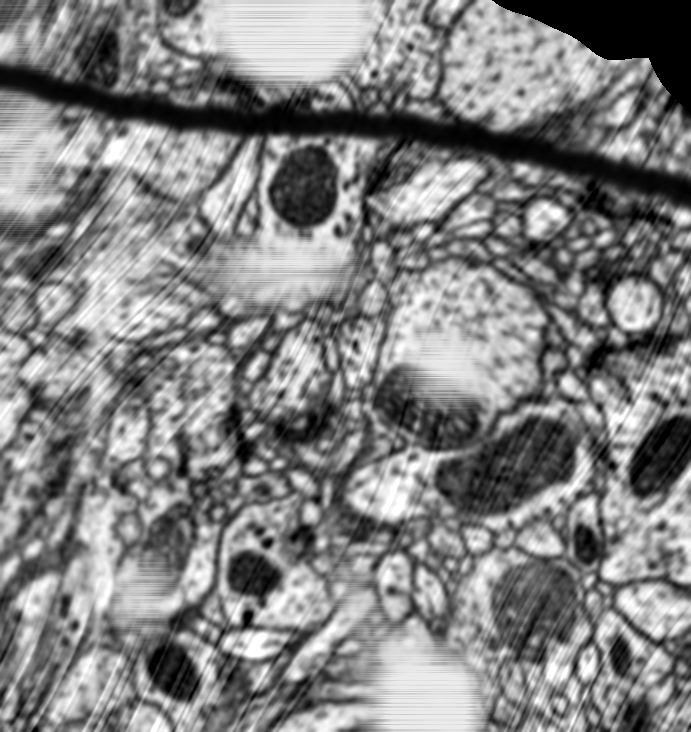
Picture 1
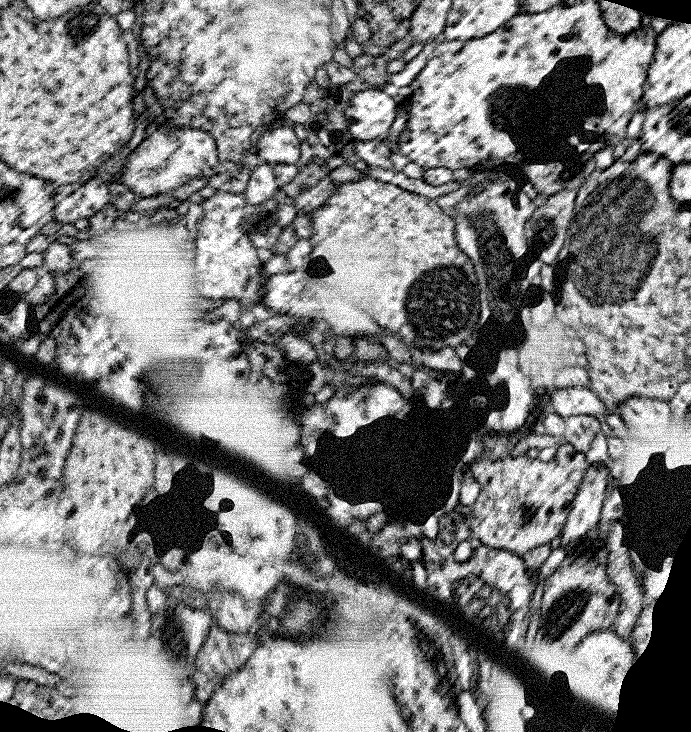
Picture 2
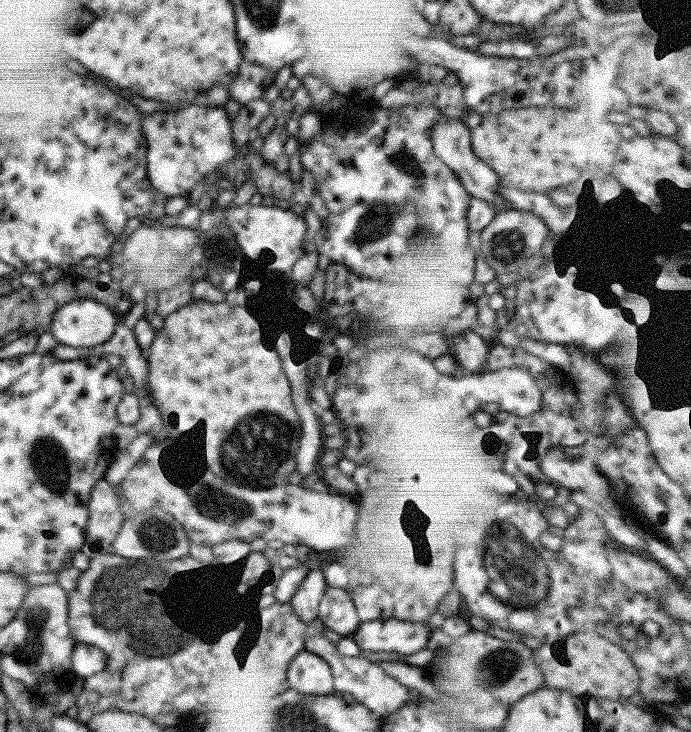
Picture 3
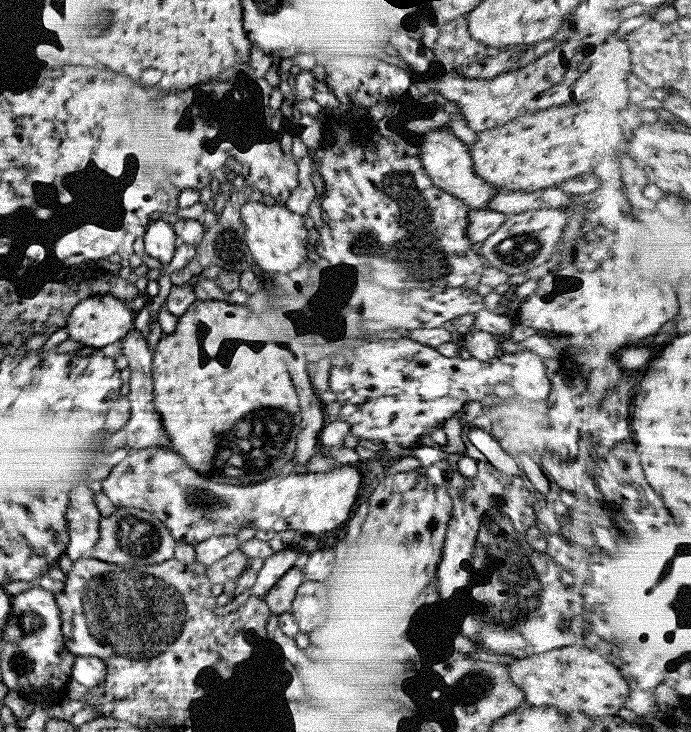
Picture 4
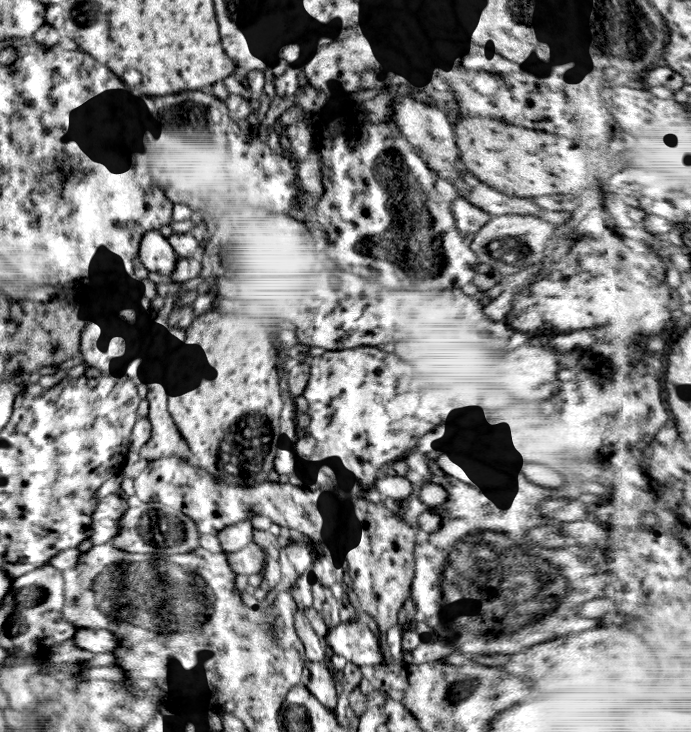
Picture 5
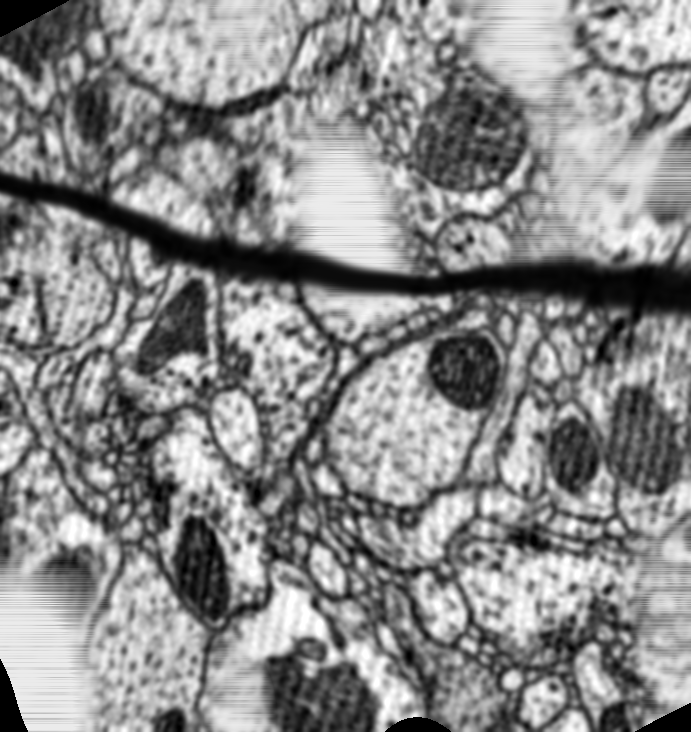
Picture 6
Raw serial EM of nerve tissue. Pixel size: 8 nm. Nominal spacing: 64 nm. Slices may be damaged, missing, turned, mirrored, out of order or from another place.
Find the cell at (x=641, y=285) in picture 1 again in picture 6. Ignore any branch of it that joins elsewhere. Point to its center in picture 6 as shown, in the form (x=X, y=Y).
(x=442, y=610)

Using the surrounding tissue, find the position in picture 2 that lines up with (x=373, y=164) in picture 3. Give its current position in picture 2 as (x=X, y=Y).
(x=122, y=354)

